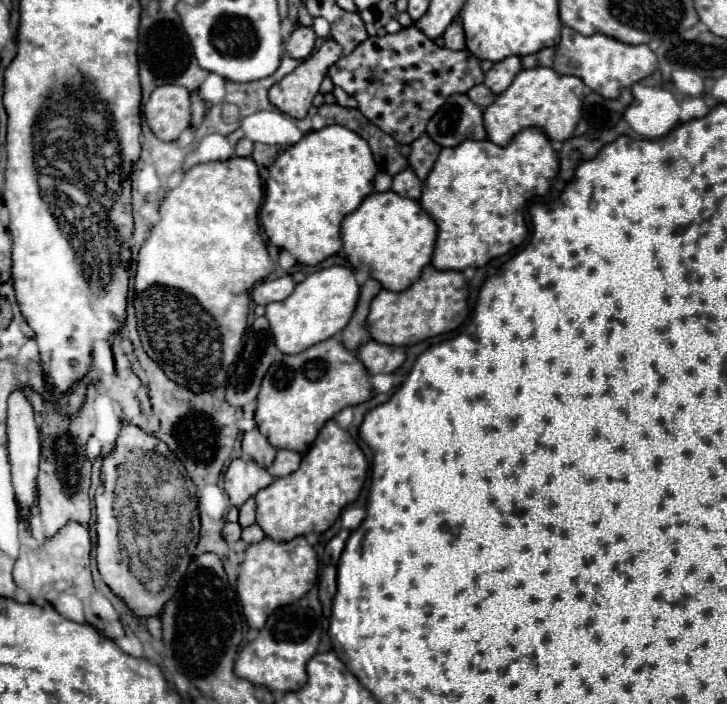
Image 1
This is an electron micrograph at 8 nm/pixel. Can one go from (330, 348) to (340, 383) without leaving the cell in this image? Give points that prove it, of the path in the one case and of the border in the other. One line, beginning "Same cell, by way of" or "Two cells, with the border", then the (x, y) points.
Same cell, by way of (335, 366)

